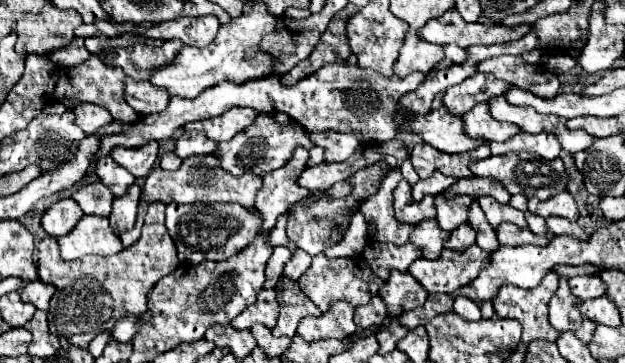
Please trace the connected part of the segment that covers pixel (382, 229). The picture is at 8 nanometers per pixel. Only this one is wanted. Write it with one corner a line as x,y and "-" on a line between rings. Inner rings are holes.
393,168
381,182
379,192
371,196
365,204
361,204
361,212
365,214
369,238
375,242
391,242
391,244
405,244
413,226
401,224
393,214
393,186
401,180
399,168

